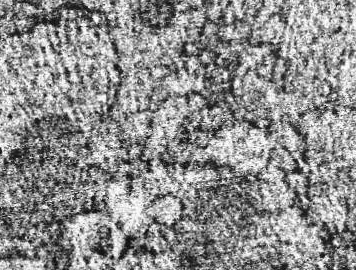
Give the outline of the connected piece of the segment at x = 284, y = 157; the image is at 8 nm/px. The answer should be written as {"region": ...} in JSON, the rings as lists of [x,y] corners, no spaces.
{"region":[[[274,144],[272,154],[270,154],[270,164],[280,168],[280,170],[284,170],[284,172],[292,172],[296,168],[296,162],[294,162],[292,154],[280,144]]]}

